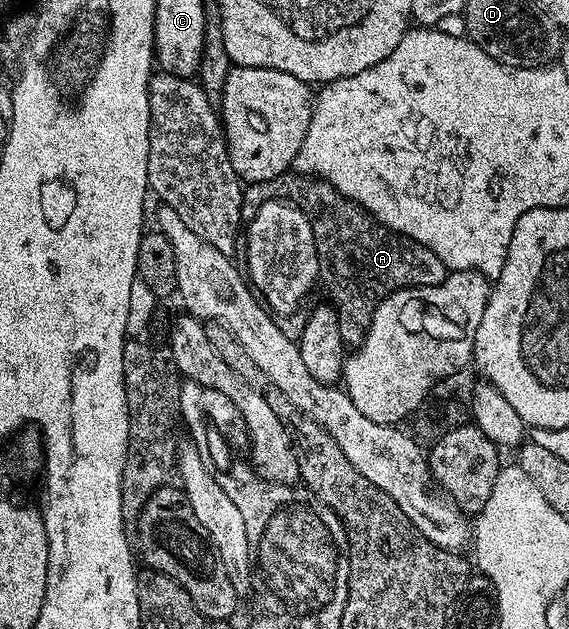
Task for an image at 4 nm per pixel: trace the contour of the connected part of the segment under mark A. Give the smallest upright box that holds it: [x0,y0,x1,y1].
[281,170,443,346]

